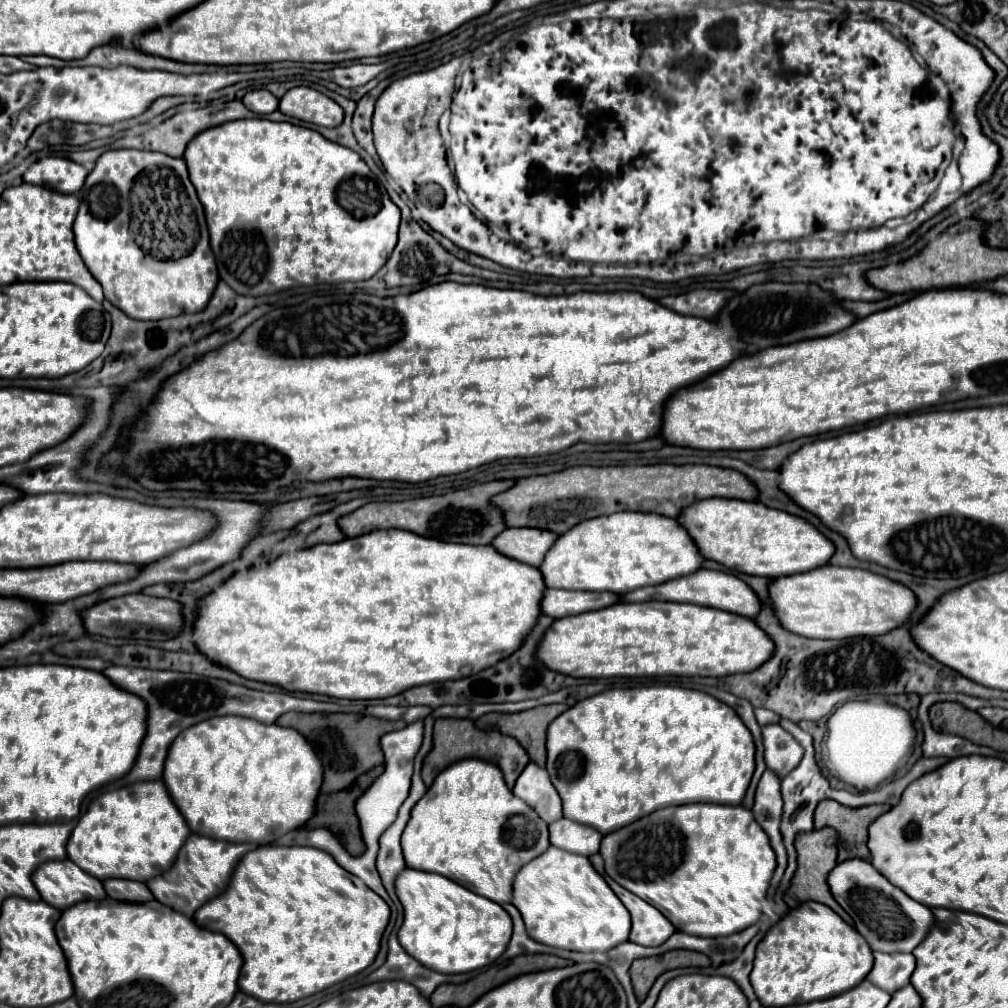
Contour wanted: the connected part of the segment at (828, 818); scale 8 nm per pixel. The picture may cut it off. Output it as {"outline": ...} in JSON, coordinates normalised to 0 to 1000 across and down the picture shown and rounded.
{"outline":[[[820,793],[814,795],[809,803],[809,822],[826,820],[832,826],[832,854],[838,854],[842,850],[854,850],[858,854],[864,854],[864,846],[860,842],[860,822],[872,809],[880,807],[882,803],[882,799],[844,803]]]}

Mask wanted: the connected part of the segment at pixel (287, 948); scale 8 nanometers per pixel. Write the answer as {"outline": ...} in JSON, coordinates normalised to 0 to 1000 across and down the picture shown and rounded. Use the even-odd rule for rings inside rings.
{"outline":[[[263,838],[263,840],[257,840],[257,842],[251,842],[247,844],[239,856],[235,856],[233,864],[231,864],[231,878],[219,888],[219,890],[213,890],[209,892],[207,896],[203,896],[193,908],[191,908],[191,914],[201,920],[201,922],[209,922],[209,924],[217,924],[221,926],[227,934],[231,934],[235,938],[235,941],[239,943],[241,947],[241,961],[239,961],[239,969],[237,969],[237,981],[253,991],[259,991],[263,995],[289,995],[289,993],[295,993],[295,991],[301,991],[301,989],[307,989],[314,983],[320,983],[356,963],[360,963],[362,959],[366,959],[376,943],[376,934],[378,934],[378,928],[380,928],[380,922],[384,920],[384,914],[386,914],[386,900],[384,896],[372,888],[358,872],[354,872],[352,868],[348,868],[346,864],[342,864],[340,860],[336,860],[332,856],[332,852],[318,844],[318,842],[311,842],[311,840],[277,840],[277,838]]]}

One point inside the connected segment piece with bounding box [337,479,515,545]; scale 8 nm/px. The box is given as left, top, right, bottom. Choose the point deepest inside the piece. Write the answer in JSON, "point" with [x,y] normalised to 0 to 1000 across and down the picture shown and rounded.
{"point":[463,513]}

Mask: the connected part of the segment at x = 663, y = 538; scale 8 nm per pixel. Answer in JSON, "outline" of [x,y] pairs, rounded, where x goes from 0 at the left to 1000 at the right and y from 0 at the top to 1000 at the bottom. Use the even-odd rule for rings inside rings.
{"outline":[[[612,509],[582,515],[555,531],[535,563],[541,582],[570,586],[624,588],[640,580],[654,580],[695,564],[697,553],[682,527],[670,517],[650,509]]]}

